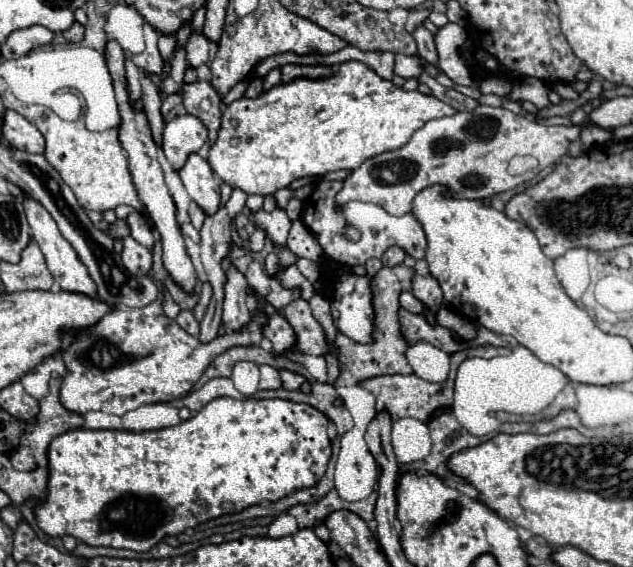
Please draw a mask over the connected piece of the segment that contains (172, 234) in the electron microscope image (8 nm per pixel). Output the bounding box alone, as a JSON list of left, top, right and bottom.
[104,39,198,293]

